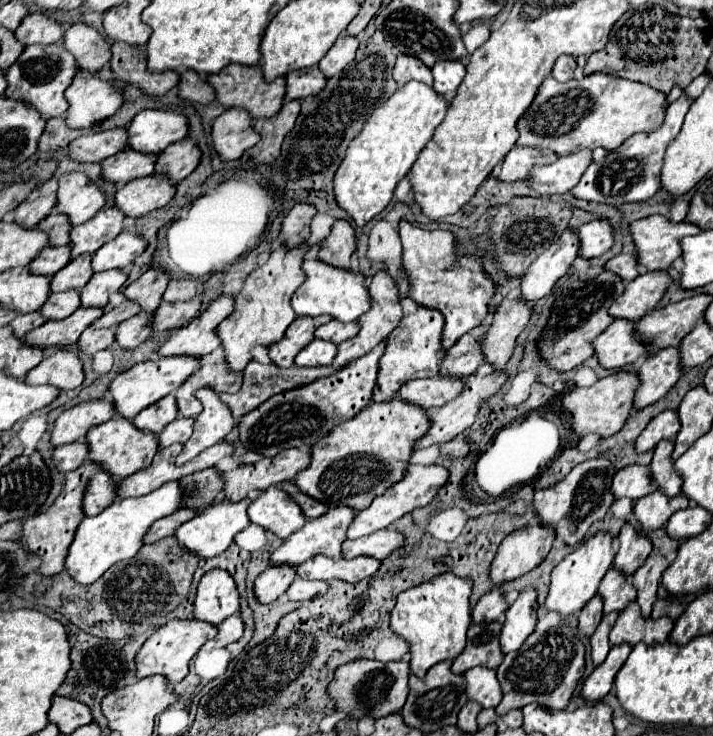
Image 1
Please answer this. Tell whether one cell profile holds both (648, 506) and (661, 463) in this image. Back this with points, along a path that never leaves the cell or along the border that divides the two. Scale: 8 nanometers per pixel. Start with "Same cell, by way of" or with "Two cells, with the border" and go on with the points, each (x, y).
Two cells, with the border (658, 490), (661, 490), (667, 497), (670, 498), (675, 498), (682, 494)

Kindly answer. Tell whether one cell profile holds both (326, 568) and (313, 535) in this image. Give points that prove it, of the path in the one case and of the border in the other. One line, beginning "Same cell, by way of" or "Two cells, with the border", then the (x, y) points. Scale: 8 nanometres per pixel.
Two cells, with the border (296, 566), (317, 555), (326, 555), (333, 559), (342, 558)

